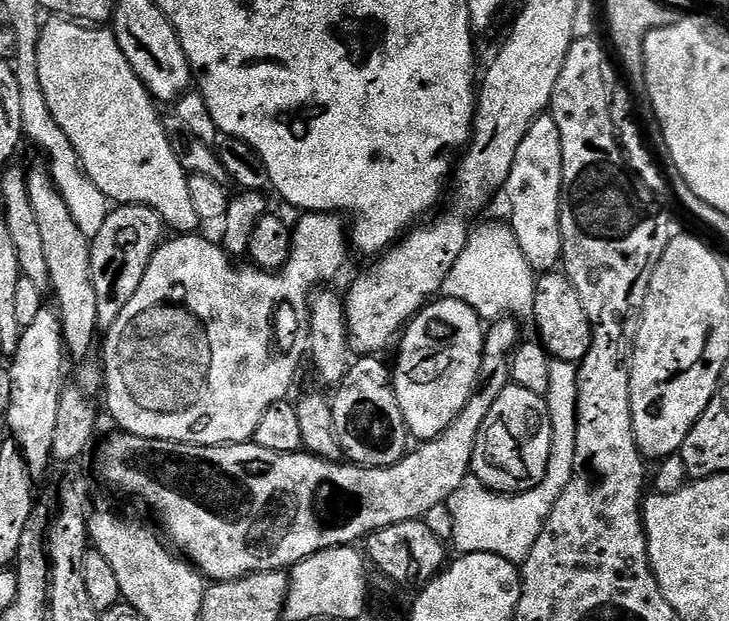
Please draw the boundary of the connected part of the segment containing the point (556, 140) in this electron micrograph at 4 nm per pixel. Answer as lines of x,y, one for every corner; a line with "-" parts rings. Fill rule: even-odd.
551,114
536,119
526,130
514,166
505,182
503,195
508,195
508,208
512,211
510,223
518,238
526,262
538,273
551,273
561,267
562,230
560,229
560,195
562,194
562,138

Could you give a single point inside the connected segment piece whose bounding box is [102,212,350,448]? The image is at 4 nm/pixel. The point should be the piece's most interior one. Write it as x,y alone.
193,360

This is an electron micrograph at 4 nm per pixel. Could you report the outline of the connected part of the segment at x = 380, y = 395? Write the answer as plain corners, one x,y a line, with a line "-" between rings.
376,354
353,359
346,378
335,389
336,397
330,400
334,418
332,429
336,432
341,453
361,468
394,466
410,448
410,433
404,425
404,415
392,386
393,373
380,359

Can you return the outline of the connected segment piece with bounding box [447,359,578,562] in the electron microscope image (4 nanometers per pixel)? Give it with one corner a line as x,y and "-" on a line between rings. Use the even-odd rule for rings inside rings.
553,359
550,386
546,393
546,420
550,425
550,462
546,478
528,492
501,494
493,492
475,474
469,474
447,502
454,518
452,544
459,553
490,553
513,562
522,562
542,534
542,526
554,510
554,502
566,490
574,470
576,445
576,403
578,402
577,365

